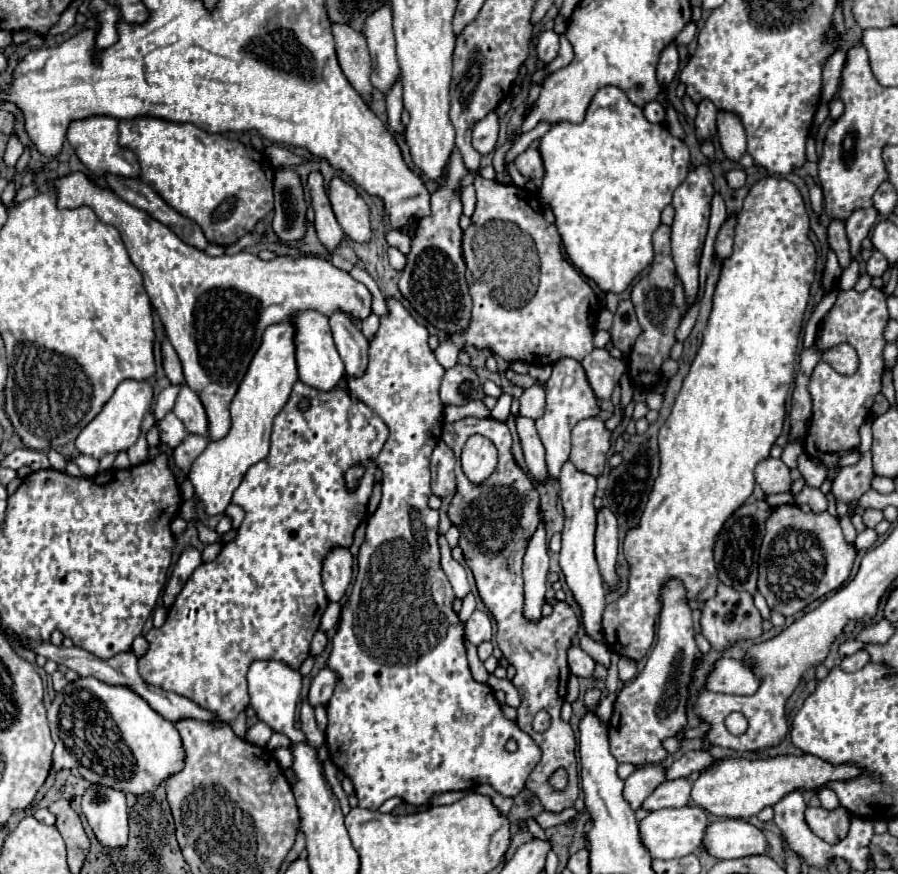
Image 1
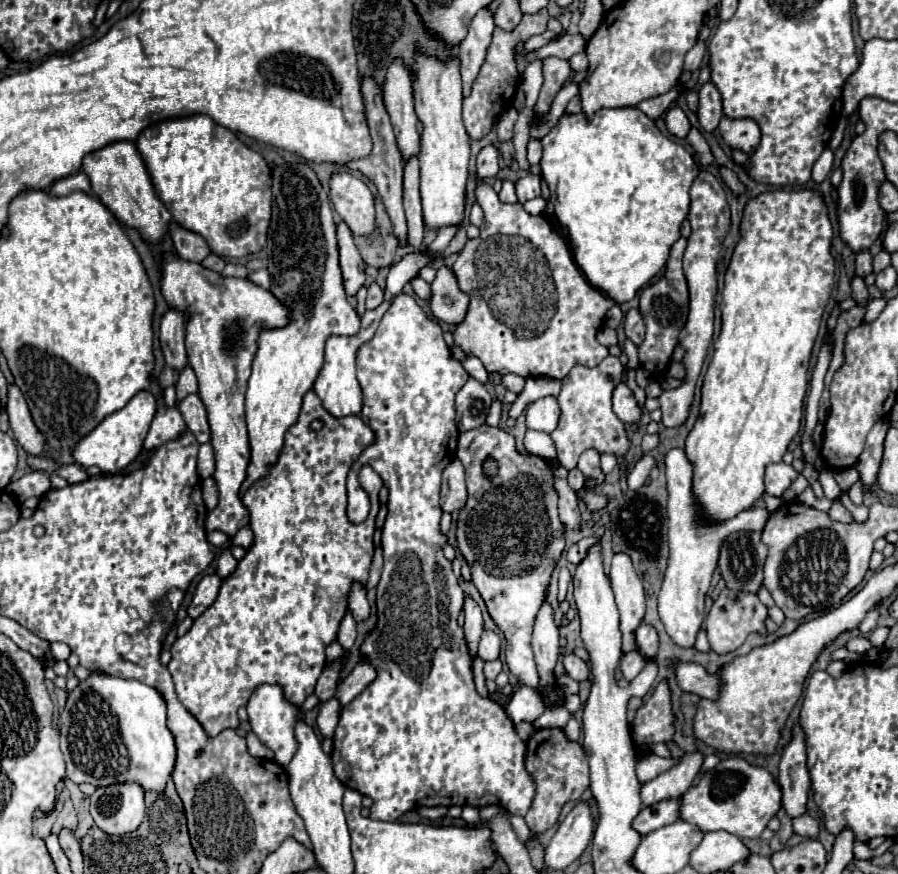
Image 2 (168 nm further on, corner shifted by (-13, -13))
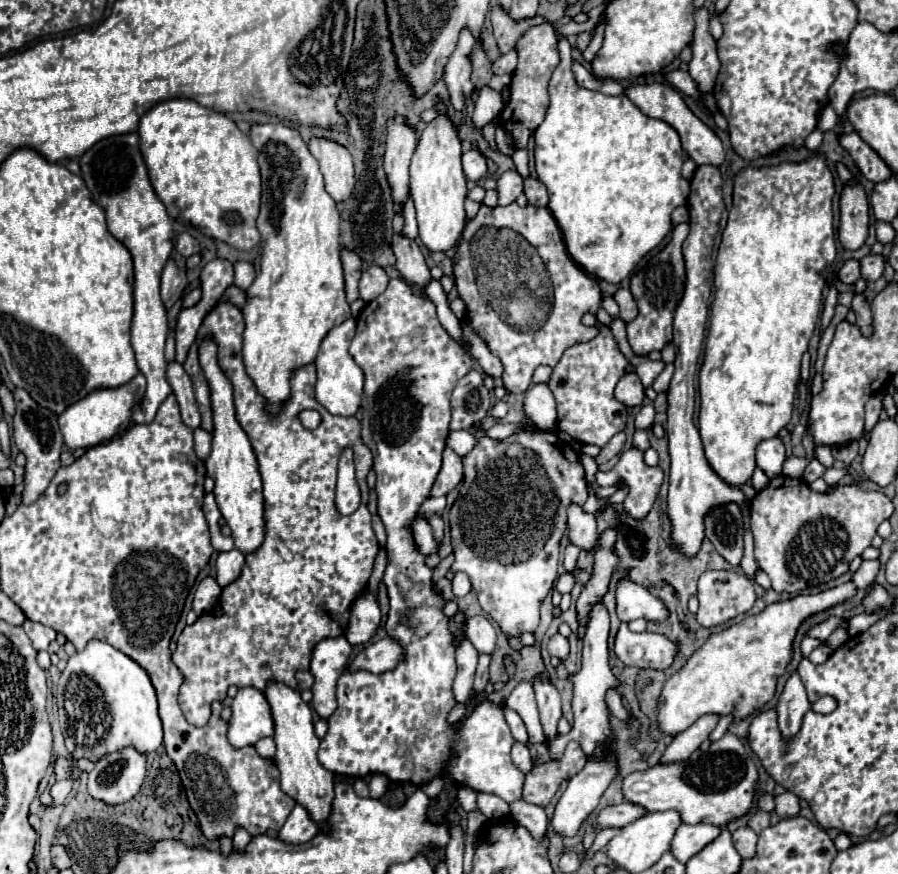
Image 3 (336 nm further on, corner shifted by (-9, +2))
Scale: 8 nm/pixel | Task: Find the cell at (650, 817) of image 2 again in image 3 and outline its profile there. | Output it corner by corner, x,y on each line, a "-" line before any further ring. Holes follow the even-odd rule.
624,801
616,807
606,807
604,811
600,811
598,819
596,819
596,827
604,829
604,827
626,827
632,821
640,819
642,815
646,815
648,811
642,809
642,805
634,805
630,801

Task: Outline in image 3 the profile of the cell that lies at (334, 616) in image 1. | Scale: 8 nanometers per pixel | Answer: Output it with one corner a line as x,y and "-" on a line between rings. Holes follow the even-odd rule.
344,635
322,639
312,653
312,707
324,719
328,719
336,709
336,683
340,675
346,671
350,653
352,645

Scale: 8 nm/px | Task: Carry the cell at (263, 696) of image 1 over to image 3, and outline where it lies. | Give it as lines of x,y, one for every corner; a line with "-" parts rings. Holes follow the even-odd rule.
242,687
232,703
232,719
228,727
228,741
234,747
254,745
262,737
274,735
274,719
264,691
256,687

